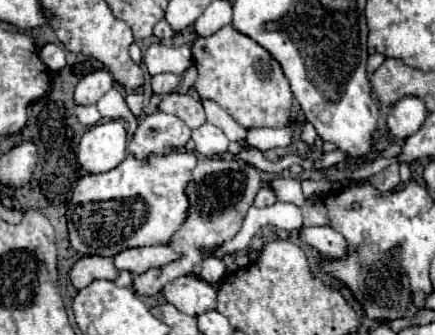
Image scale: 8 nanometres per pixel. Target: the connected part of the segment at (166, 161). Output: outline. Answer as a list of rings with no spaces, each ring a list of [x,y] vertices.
[[[176,150],[168,156],[148,156],[148,160],[136,160],[132,154],[126,156],[112,172],[104,174],[86,174],[80,178],[72,192],[72,202],[68,206],[68,232],[70,244],[80,254],[98,254],[98,256],[116,256],[118,252],[132,246],[154,246],[170,244],[172,234],[180,230],[188,216],[190,200],[186,196],[186,184],[192,180],[192,170],[198,158],[194,152]]]

